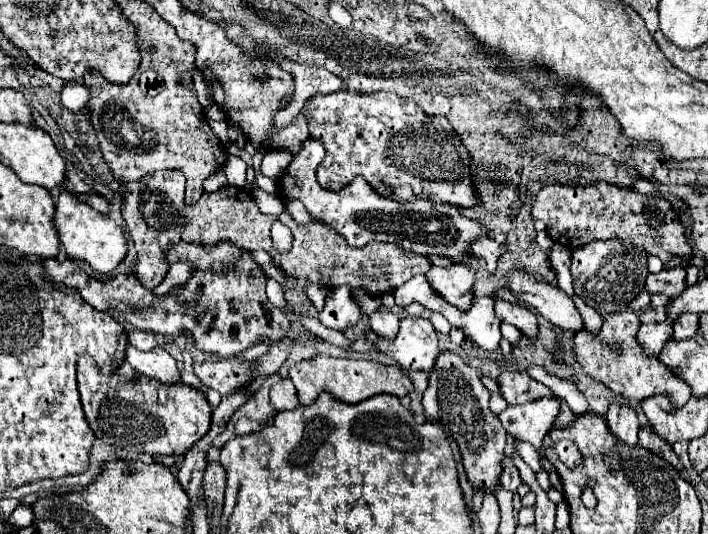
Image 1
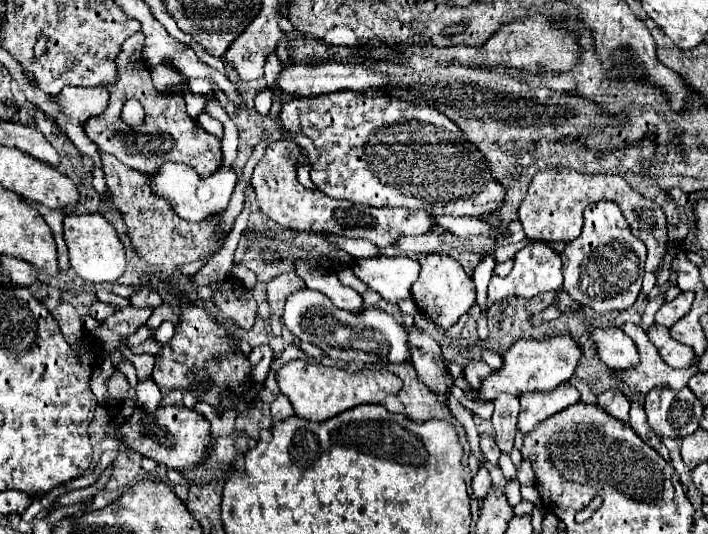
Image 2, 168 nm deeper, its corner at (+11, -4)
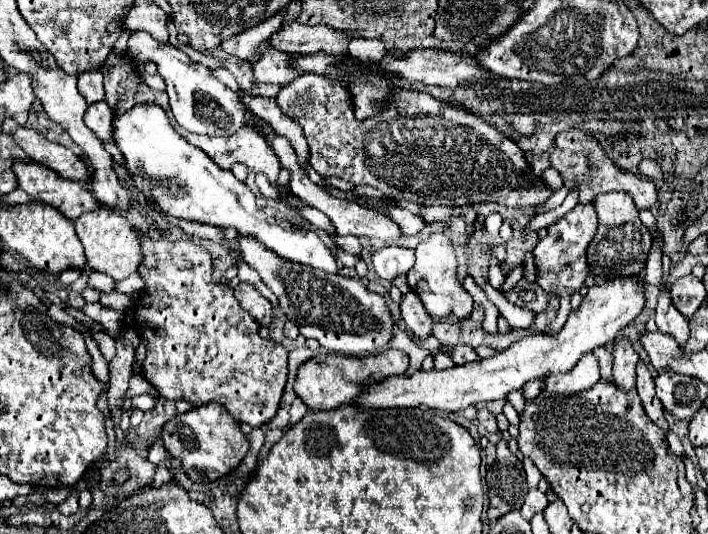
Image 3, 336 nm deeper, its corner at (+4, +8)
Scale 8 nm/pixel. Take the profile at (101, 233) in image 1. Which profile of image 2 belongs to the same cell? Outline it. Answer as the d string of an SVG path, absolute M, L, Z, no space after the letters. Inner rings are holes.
M80 214L80 216L66 216L64 218L64 238L70 252L70 264L76 274L94 284L102 282L118 282L118 278L126 270L126 256L124 246L114 230L114 226L102 214Z

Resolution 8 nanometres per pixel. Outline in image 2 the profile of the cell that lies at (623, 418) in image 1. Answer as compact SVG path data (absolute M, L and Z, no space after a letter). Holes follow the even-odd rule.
M610 388L604 394L598 396L598 406L602 406L608 414L612 414L614 418L626 422L628 420L628 410L630 410L630 400L618 390L618 388Z

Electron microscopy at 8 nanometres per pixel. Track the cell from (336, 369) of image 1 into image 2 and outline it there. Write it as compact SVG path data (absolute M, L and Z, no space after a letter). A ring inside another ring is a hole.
M292 360L292 362L286 362L278 370L278 386L280 386L282 394L294 406L296 416L312 420L312 422L322 422L322 420L334 418L336 414L350 410L358 404L372 404L372 402L380 404L386 396L400 392L402 380L388 370L346 372L342 368L308 364L304 360Z

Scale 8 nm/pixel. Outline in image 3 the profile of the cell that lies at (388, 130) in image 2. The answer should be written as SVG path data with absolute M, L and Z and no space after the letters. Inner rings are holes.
M303 74L299 80L285 84L277 94L277 104L283 114L297 120L311 150L311 166L321 176L337 176L355 186L373 186L385 196L395 200L411 200L423 206L463 206L479 202L495 202L501 206L531 208L545 202L551 192L545 188L539 176L529 168L521 148L479 116L459 108L451 102L439 100L427 92L395 90L387 96L387 106L379 114L357 120L353 108L353 94L349 84L315 74Z

